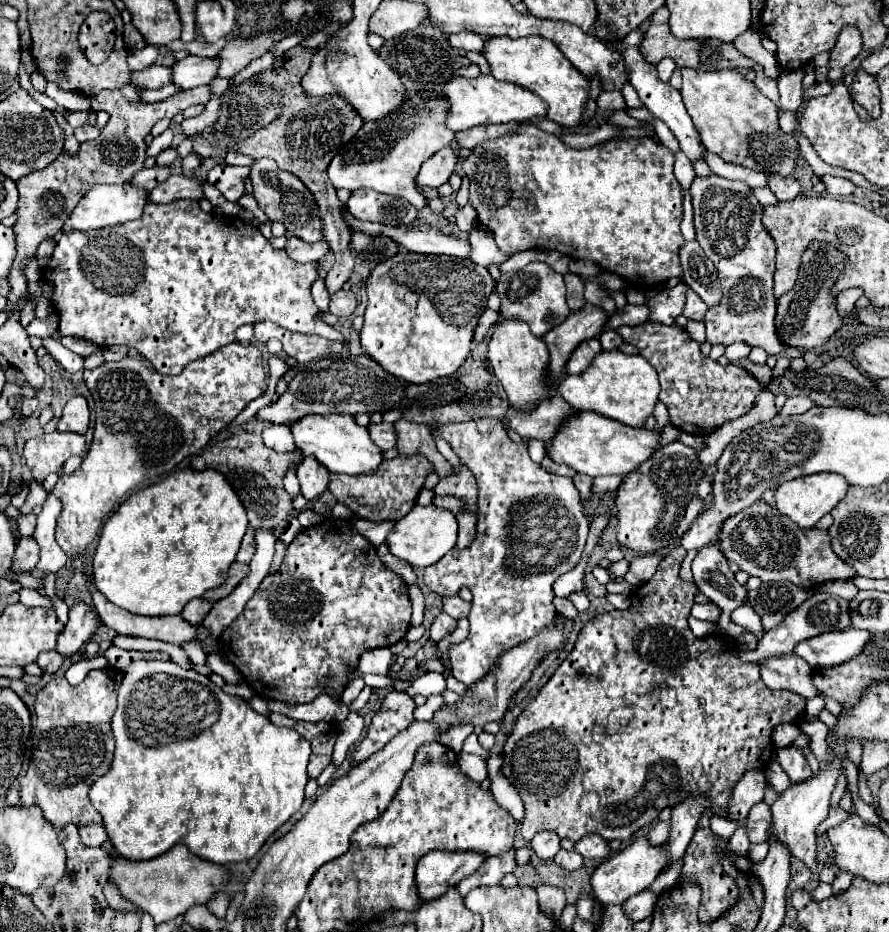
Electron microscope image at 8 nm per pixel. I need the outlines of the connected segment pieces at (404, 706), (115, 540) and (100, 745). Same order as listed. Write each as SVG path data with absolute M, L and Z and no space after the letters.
M392 690L390 694L386 694L380 710L374 714L372 724L368 726L366 738L356 746L352 760L362 762L364 758L384 748L384 744L390 738L394 738L400 730L404 730L408 724L414 722L414 716L412 716L414 708L416 704L406 692Z
M176 470L168 478L130 494L106 520L94 554L96 588L116 606L140 616L180 614L182 608L210 588L226 580L230 564L236 560L248 518L240 498L228 478L216 470Z
M116 668L92 670L78 686L70 686L64 676L54 676L36 696L36 726L30 736L30 768L20 782L22 806L40 806L44 818L54 828L64 828L66 824L86 826L102 824L100 812L90 804L88 790L92 782L106 774L114 758L114 736L112 736L112 714L116 710L116 690L122 682L122 672Z

